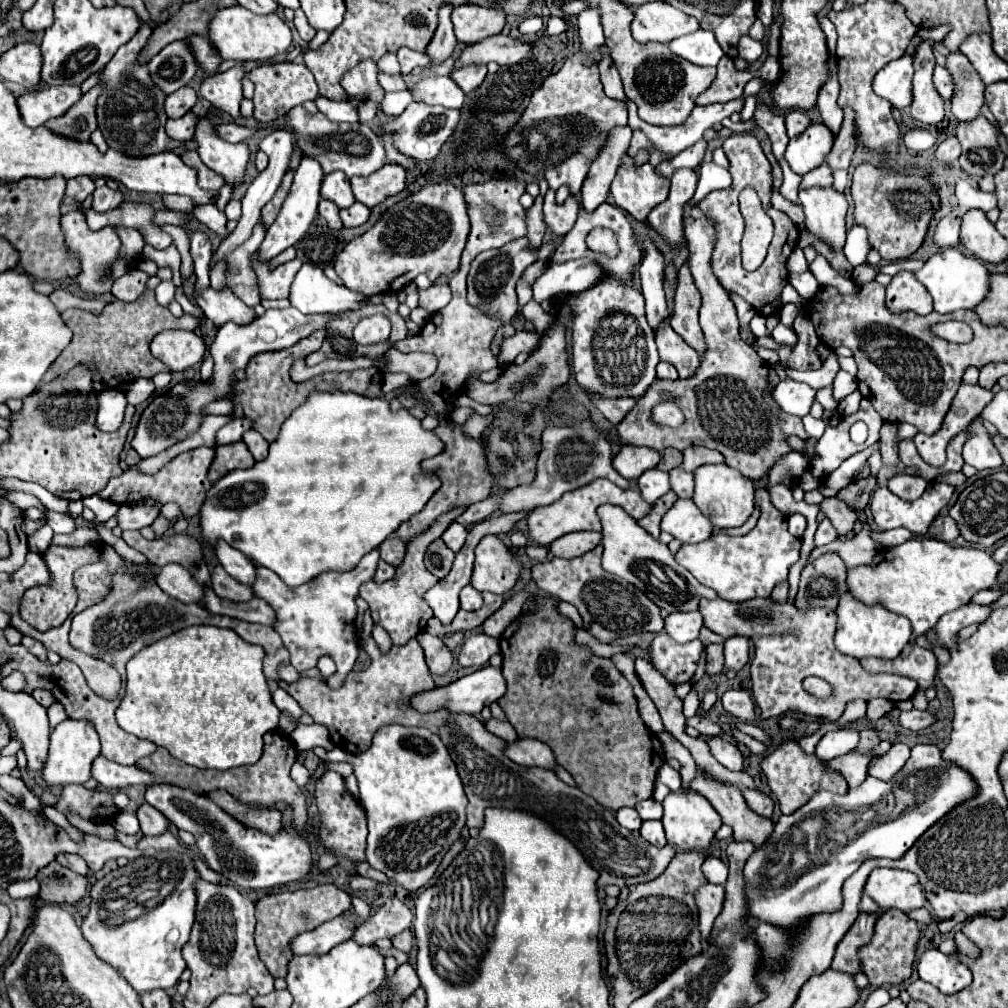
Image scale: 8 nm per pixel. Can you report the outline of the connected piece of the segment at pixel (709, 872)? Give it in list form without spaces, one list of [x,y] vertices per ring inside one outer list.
[[[709,856],[705,862],[703,862],[703,874],[705,878],[711,882],[711,884],[723,884],[727,880],[727,866],[715,858],[715,856]]]

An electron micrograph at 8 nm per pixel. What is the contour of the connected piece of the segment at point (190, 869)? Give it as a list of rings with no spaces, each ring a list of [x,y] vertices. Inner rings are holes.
[[[184,860],[186,870],[182,878],[173,888],[173,894],[161,902],[161,906],[155,906],[153,910],[145,912],[141,918],[129,920],[123,918],[123,910],[111,910],[105,906],[107,900],[113,900],[111,896],[111,876],[101,878],[93,888],[91,888],[91,910],[85,916],[81,924],[83,938],[93,946],[97,952],[97,958],[113,966],[131,986],[137,994],[153,992],[153,990],[167,990],[171,988],[181,972],[187,968],[185,960],[181,956],[183,944],[189,940],[189,930],[193,926],[193,914],[195,914],[195,892],[193,892],[193,880],[197,878],[197,872],[192,860]]]

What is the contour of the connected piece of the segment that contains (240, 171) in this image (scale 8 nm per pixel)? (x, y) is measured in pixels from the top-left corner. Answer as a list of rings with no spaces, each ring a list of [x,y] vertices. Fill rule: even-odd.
[[[197,116],[193,140],[197,144],[197,154],[201,156],[203,164],[221,174],[225,182],[239,184],[243,180],[245,166],[251,156],[249,144],[245,140],[237,144],[225,142],[217,134],[217,126],[209,120],[209,116]]]

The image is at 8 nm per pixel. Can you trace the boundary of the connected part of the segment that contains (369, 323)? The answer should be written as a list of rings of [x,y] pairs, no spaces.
[[[375,314],[371,318],[363,318],[353,332],[353,338],[357,344],[377,344],[377,342],[389,342],[391,324],[383,314]]]

